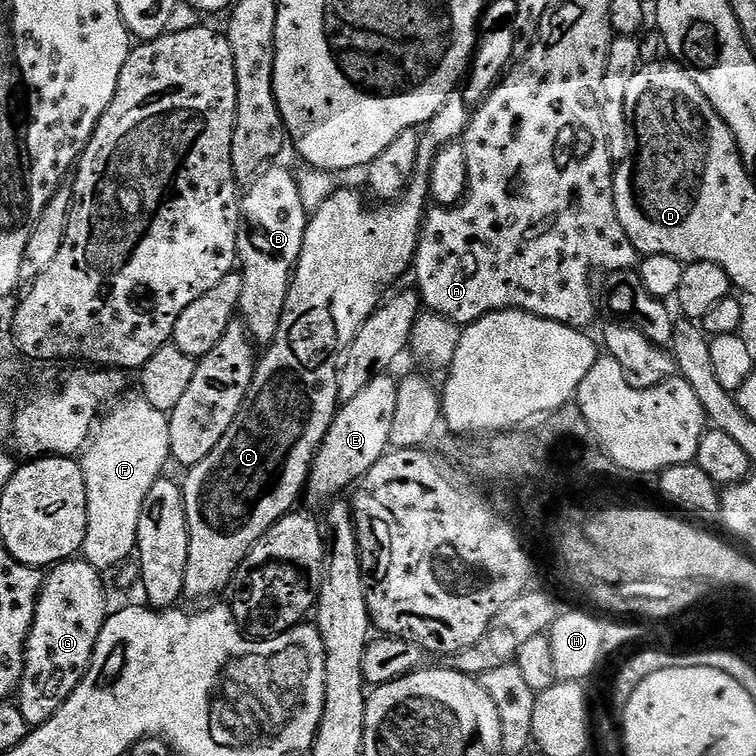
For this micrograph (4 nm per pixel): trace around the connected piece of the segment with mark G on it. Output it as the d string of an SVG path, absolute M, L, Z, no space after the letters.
M80 558L63 561L47 573L24 649L24 676L18 689L22 718L26 718L29 726L39 726L54 718L66 698L74 694L92 665L94 646L109 612L99 574Z

